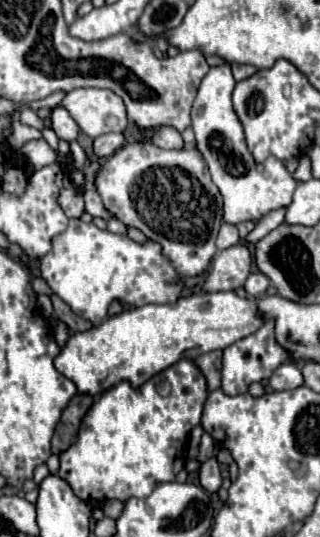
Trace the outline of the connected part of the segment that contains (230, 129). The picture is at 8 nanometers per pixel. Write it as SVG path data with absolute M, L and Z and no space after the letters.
M230 65L210 67L206 77L200 83L198 95L192 105L192 129L196 133L196 147L204 155L212 181L218 185L224 197L224 221L226 223L242 223L242 221L258 221L268 211L278 209L282 205L290 205L292 193L298 181L292 179L288 169L276 157L268 157L264 161L264 169L258 171L252 153L246 147L242 123L238 121L232 109L232 91L234 91L234 77Z

